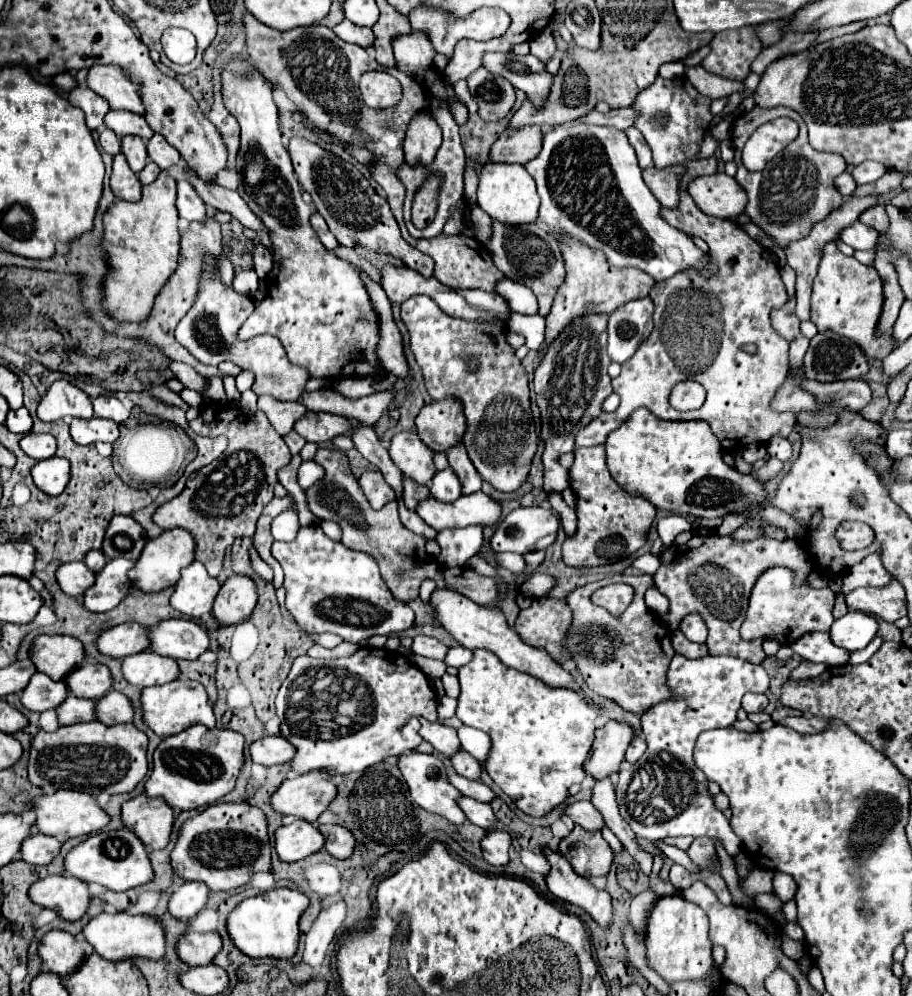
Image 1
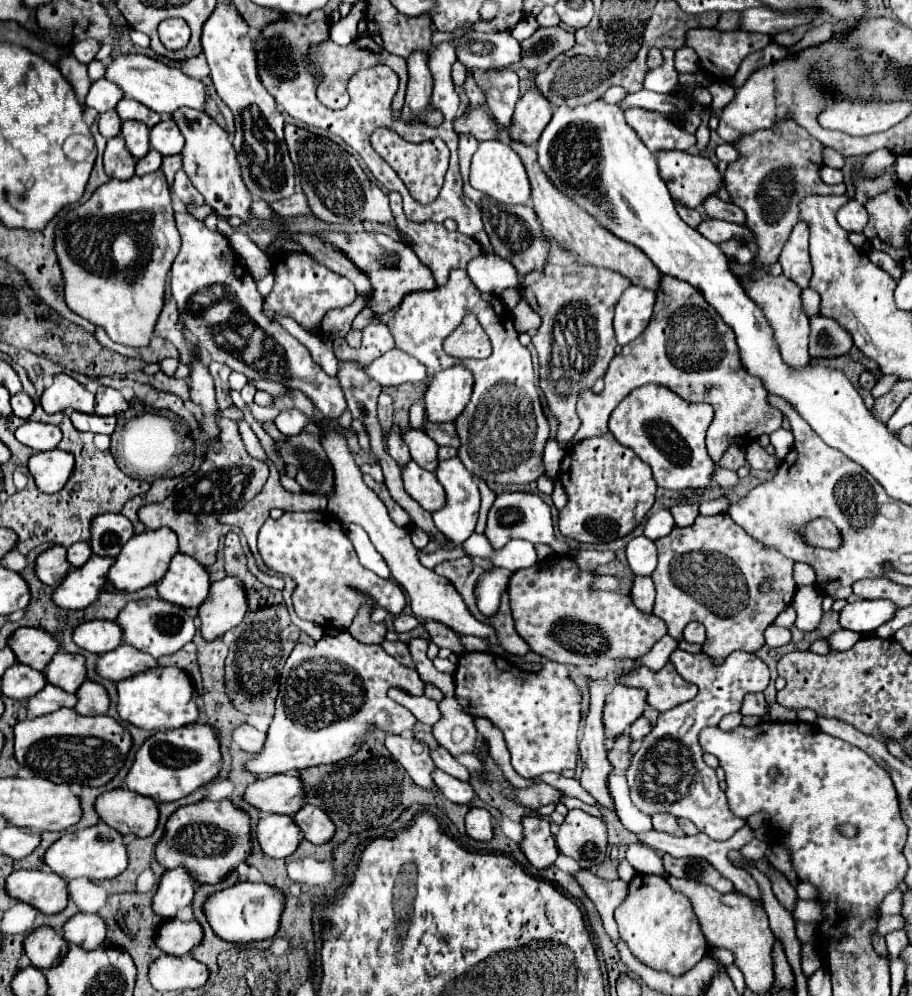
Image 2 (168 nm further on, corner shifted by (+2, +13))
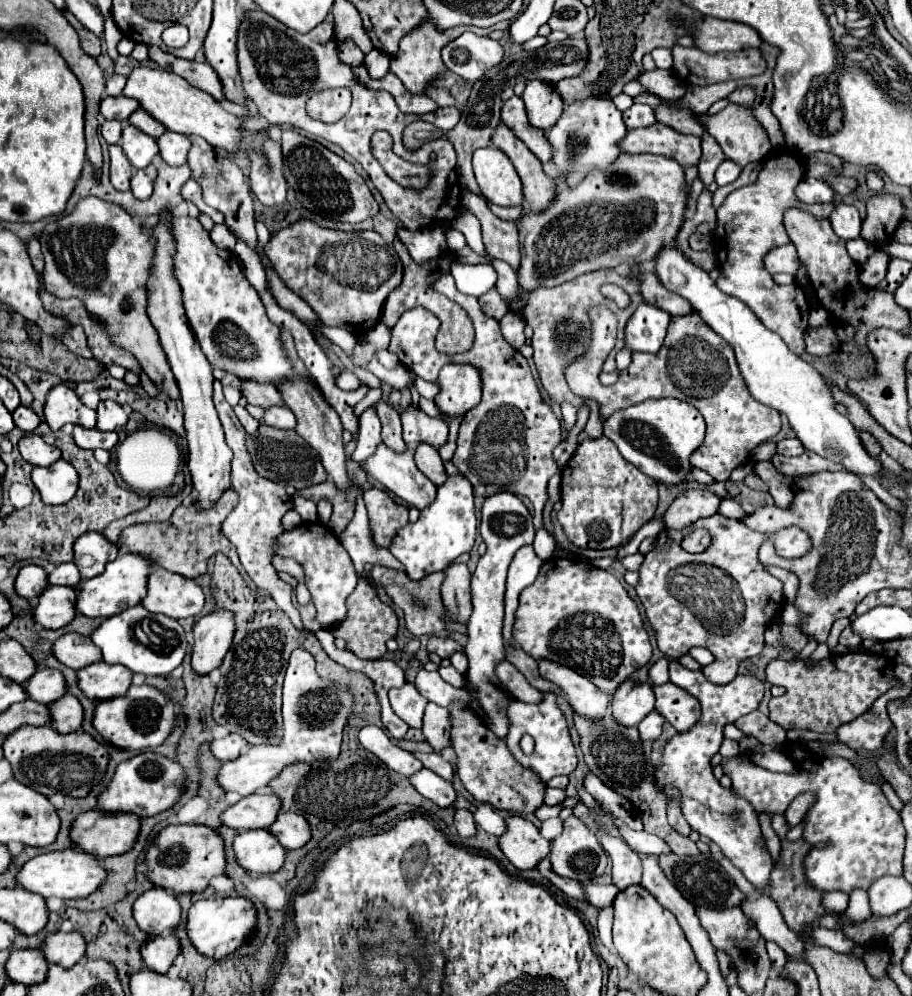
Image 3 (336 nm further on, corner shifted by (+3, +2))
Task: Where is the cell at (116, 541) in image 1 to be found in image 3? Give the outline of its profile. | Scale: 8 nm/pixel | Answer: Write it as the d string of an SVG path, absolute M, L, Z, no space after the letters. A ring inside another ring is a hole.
M85 533L75 541L73 545L75 559L73 563L77 565L81 579L91 579L103 573L105 565L113 561L119 553L115 543L109 543L101 533Z

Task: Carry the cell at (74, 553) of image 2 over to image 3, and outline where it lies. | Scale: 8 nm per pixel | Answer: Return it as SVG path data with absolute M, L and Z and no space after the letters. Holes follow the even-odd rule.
M63 563L63 565L57 565L49 575L47 575L47 581L49 585L65 585L65 587L75 587L81 577L79 577L79 571L73 563Z

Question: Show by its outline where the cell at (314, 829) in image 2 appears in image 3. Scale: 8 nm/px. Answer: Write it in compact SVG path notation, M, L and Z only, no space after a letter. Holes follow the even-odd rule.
M281 811L279 817L269 825L269 831L285 849L299 849L311 839L309 823L297 813Z

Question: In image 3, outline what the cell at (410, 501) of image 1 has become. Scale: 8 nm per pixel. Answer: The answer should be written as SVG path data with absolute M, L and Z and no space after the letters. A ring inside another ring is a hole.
M377 401L373 405L373 409L377 411L379 419L381 419L381 425L383 425L383 431L381 431L381 439L383 443L393 449L393 451L405 451L407 445L401 437L401 419L399 419L399 411L387 403L387 401Z

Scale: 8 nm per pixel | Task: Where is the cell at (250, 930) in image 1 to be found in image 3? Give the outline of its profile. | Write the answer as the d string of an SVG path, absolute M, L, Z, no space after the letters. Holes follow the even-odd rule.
M217 897L217 899L203 899L197 901L187 915L187 937L191 945L205 957L221 959L233 953L239 943L245 941L245 937L251 935L255 929L257 917L255 917L255 907L249 899L245 897Z

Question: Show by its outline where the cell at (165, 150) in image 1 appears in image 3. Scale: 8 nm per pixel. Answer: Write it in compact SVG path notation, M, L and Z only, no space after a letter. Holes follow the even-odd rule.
M165 131L159 139L159 157L169 165L183 165L187 163L187 153L191 149L189 137L173 131Z

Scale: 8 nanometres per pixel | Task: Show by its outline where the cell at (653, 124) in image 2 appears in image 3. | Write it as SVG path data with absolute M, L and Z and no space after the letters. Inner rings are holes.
M633 103L629 109L623 111L623 121L627 129L639 129L639 127L649 127L655 123L653 109L649 105L637 105Z

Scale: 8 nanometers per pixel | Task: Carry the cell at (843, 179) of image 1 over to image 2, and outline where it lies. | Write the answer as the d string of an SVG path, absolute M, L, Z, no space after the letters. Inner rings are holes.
M824 166L824 168L820 170L820 178L822 178L826 184L838 184L838 182L844 180L844 174L842 174L842 170L838 170L838 168Z

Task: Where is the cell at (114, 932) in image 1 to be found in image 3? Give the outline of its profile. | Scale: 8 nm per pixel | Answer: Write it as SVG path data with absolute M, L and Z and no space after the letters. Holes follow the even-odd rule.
M53 933L45 939L41 947L47 963L57 963L63 967L75 965L85 957L85 939L81 933Z

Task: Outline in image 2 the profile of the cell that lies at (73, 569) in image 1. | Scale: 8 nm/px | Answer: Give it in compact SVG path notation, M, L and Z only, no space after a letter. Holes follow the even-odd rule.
M52 546L46 552L42 552L36 560L36 572L38 578L48 584L48 586L60 586L64 580L64 574L68 574L68 558L66 558L66 548L62 546Z

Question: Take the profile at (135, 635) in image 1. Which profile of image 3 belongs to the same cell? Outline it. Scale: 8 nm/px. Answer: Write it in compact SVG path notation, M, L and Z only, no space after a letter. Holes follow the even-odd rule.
M65 633L63 637L59 637L59 641L55 641L53 645L53 653L63 665L75 671L101 659L101 653L95 645L91 645L91 639L77 633Z

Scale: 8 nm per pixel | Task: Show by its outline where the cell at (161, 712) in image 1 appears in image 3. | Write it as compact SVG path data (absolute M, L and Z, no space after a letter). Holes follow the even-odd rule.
M133 685L123 697L99 701L93 711L95 731L111 745L129 751L147 751L161 745L169 737L173 723L173 703L163 695L163 691L151 685Z

